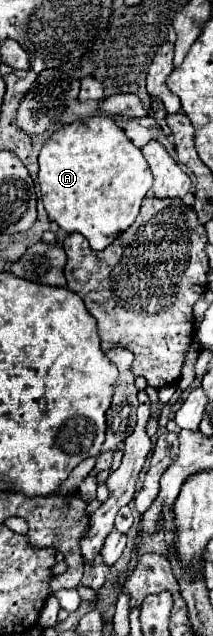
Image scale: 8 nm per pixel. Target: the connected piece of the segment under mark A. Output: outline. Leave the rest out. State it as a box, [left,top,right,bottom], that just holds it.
[38,115,152,251]

